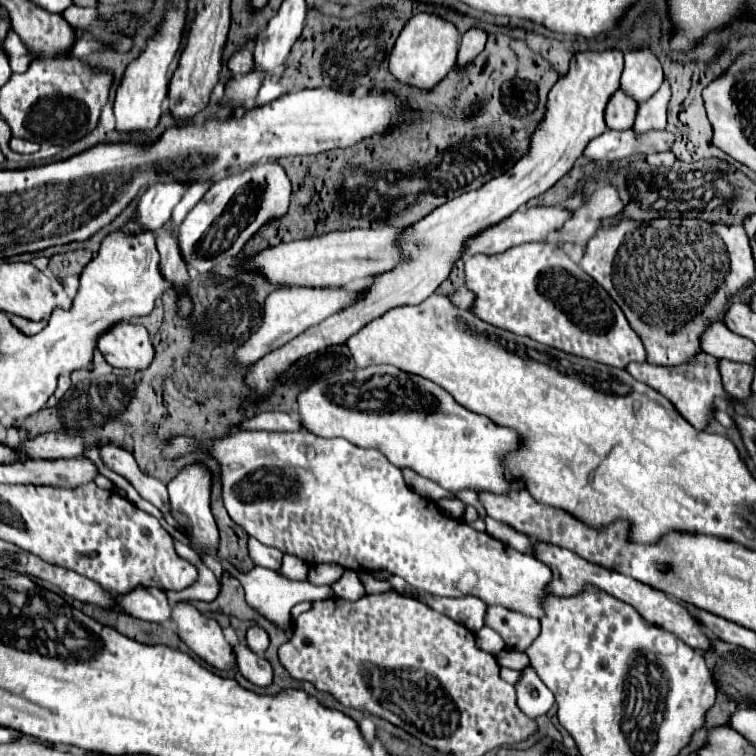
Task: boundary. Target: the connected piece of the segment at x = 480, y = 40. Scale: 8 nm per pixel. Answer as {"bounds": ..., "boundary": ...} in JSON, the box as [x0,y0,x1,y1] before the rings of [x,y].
{"bounds":[456,28,486,70],"boundary":[[[478,28],[468,30],[462,36],[462,44],[460,44],[460,50],[458,50],[458,62],[456,62],[456,66],[460,70],[466,68],[484,50],[484,44],[486,44],[486,32],[484,30],[478,30]]]}

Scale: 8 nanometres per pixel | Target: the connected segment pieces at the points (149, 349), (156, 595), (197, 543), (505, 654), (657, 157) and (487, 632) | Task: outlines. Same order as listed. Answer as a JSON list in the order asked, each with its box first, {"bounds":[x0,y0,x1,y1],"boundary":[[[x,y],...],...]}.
[{"bounds":[98,322,154,370],"boundary":[[[120,322],[98,338],[98,350],[112,368],[146,370],[154,360],[154,346],[144,326]]]},{"bounds":[116,588,170,624],"boundary":[[[134,588],[128,596],[116,596],[116,600],[120,600],[120,608],[134,618],[158,624],[164,624],[170,618],[170,604],[166,594],[158,588]]]},{"bounds":[168,462,218,552],"boundary":[[[200,462],[186,464],[176,478],[170,480],[168,484],[168,494],[170,494],[170,506],[174,512],[174,518],[186,528],[194,548],[210,552],[212,548],[218,548],[218,528],[216,520],[212,516],[210,508],[210,494],[212,494],[212,472]]]},{"bounds":[496,650,528,670],"boundary":[[[502,650],[496,656],[496,660],[498,660],[500,666],[514,668],[514,670],[520,670],[524,664],[528,664],[528,656],[524,652],[508,652],[508,650]]]},{"bounds":[648,152,676,166],"boundary":[[[656,152],[656,154],[648,156],[648,164],[652,164],[652,166],[672,166],[674,162],[676,162],[676,158],[672,152]]]},{"bounds":[476,628,504,656],"boundary":[[[482,628],[480,632],[476,632],[476,646],[492,656],[496,656],[502,648],[504,648],[504,640],[492,630],[492,628]]]}]

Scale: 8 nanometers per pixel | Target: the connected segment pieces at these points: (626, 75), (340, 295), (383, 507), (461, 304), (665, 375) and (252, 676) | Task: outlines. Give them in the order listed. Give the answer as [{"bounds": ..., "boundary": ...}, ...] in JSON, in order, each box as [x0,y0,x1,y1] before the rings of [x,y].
[{"bounds":[620,48,664,104],"boundary":[[[648,48],[626,52],[624,60],[626,66],[622,72],[620,88],[622,92],[626,92],[626,96],[632,96],[636,104],[642,104],[644,100],[648,100],[648,96],[656,94],[660,84],[664,82],[662,64]]]},{"bounds":[232,286,364,366],"boundary":[[[300,286],[282,288],[282,290],[272,292],[264,304],[264,324],[260,326],[260,330],[256,334],[250,336],[250,340],[242,348],[236,350],[232,364],[246,366],[246,364],[260,360],[264,354],[284,346],[286,342],[296,338],[300,332],[308,330],[310,326],[320,324],[322,320],[326,320],[328,316],[332,316],[336,312],[340,312],[340,308],[346,308],[348,304],[352,304],[352,300],[360,300],[360,292],[364,292],[364,288],[346,290],[346,288],[300,288]]]},{"bounds":[164,430,552,618],"boundary":[[[250,430],[250,432],[236,432],[236,434],[230,434],[222,440],[212,440],[212,442],[196,442],[192,438],[186,438],[186,436],[176,436],[176,440],[172,438],[164,450],[164,458],[172,460],[184,452],[190,452],[194,450],[196,446],[200,448],[206,448],[220,464],[222,464],[222,498],[224,498],[224,506],[230,514],[230,518],[240,524],[250,536],[254,536],[256,540],[260,540],[262,544],[266,546],[272,546],[272,548],[278,548],[280,552],[288,552],[288,554],[294,554],[298,558],[302,558],[304,562],[308,564],[324,564],[324,562],[332,562],[332,564],[340,564],[344,568],[350,568],[350,570],[356,570],[356,572],[380,572],[380,570],[386,570],[390,574],[396,574],[400,578],[404,578],[410,586],[414,586],[416,590],[424,590],[424,592],[430,592],[430,594],[436,594],[436,596],[452,596],[452,598],[460,598],[460,596],[478,596],[482,598],[486,604],[502,604],[506,608],[512,608],[516,612],[524,612],[528,616],[534,616],[534,618],[540,618],[542,616],[542,608],[540,608],[540,600],[546,596],[546,584],[550,582],[552,578],[552,572],[546,564],[542,564],[540,560],[536,560],[534,556],[530,554],[522,554],[514,548],[510,548],[508,544],[492,538],[490,534],[486,532],[478,532],[474,530],[472,526],[468,526],[464,520],[458,520],[458,518],[450,518],[450,516],[444,516],[442,510],[438,508],[436,502],[416,494],[414,490],[410,490],[402,478],[402,472],[400,468],[396,468],[394,464],[388,462],[388,458],[382,456],[382,452],[378,450],[364,450],[364,448],[358,448],[346,440],[340,440],[340,438],[320,438],[312,432],[264,432],[264,430]]]},{"bounds":[450,292,472,310],"boundary":[[[462,292],[462,294],[450,294],[450,298],[452,298],[452,302],[458,306],[458,308],[464,308],[464,310],[470,310],[470,306],[472,306],[472,292]]]},{"bounds":[628,354,736,430],"boundary":[[[700,354],[696,358],[696,362],[692,364],[686,364],[686,366],[678,366],[678,368],[666,368],[666,366],[654,366],[654,364],[640,364],[640,362],[632,362],[628,364],[628,372],[652,386],[654,390],[658,390],[662,396],[666,396],[674,406],[676,410],[698,430],[706,430],[708,424],[710,424],[710,418],[714,414],[714,400],[720,398],[724,402],[734,402],[736,398],[734,396],[728,396],[728,392],[724,392],[724,384],[720,380],[720,373],[718,369],[719,359],[714,356],[706,356],[706,354]]]},{"bounds":[234,644,272,686],"boundary":[[[236,644],[234,656],[236,656],[236,668],[246,680],[258,686],[268,686],[272,682],[272,666],[264,656],[254,654],[246,644]]]}]

